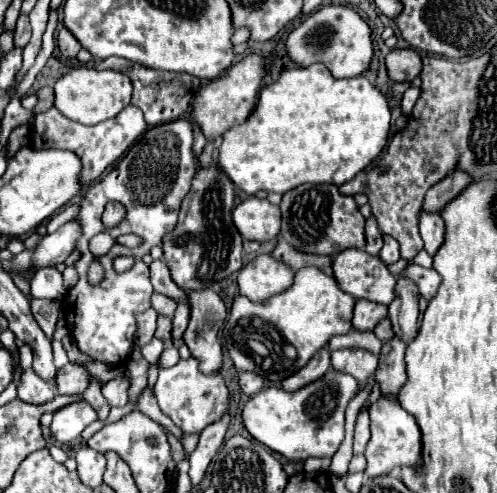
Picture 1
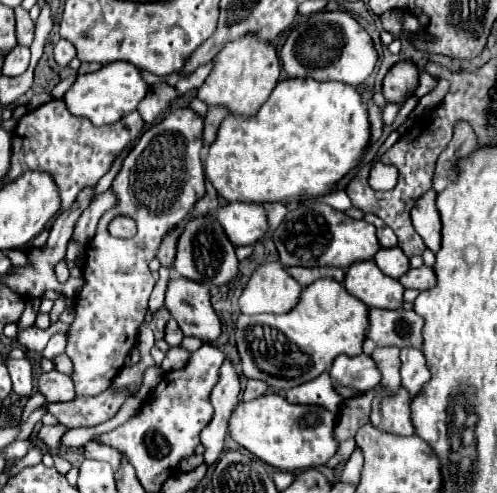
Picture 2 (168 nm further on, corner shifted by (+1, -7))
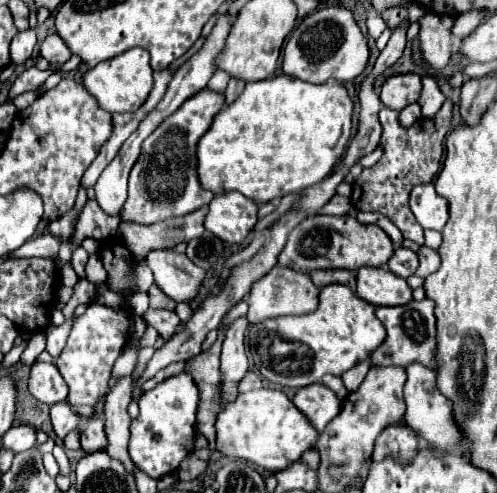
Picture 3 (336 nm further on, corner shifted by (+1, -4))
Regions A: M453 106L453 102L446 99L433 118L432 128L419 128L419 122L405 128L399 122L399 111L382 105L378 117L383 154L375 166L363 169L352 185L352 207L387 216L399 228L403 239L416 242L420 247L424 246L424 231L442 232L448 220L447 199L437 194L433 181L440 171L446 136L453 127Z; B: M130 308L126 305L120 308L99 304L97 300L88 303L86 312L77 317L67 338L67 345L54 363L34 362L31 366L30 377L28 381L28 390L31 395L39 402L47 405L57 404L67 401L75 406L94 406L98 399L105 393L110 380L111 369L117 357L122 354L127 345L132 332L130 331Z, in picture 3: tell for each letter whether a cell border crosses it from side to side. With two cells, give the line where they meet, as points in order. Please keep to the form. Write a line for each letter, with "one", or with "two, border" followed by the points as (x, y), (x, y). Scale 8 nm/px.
A: two, border (432, 182), (418, 183), (409, 193), (408, 205), (410, 211), (424, 230)
B: two, border (54, 363), (68, 388), (66, 400)

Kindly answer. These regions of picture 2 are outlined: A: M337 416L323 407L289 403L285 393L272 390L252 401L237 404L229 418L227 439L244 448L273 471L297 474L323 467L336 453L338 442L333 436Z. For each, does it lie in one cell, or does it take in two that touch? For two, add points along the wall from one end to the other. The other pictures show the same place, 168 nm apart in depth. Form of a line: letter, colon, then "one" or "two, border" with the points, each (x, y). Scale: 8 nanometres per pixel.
A: one

